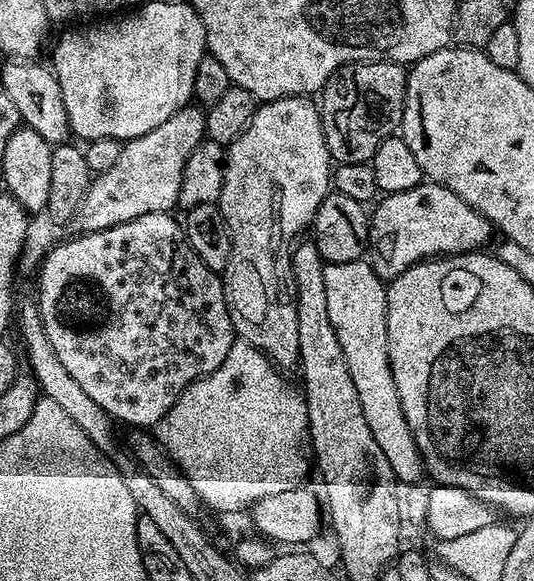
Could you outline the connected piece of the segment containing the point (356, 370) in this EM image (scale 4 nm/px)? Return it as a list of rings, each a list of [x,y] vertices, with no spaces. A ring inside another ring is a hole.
[[[360,258],[351,262],[326,263],[323,270],[323,287],[327,294],[327,318],[331,318],[331,326],[335,326],[335,338],[339,338],[339,346],[343,346],[343,358],[347,358],[347,370],[351,370],[351,382],[355,382],[355,391],[359,393],[359,406],[363,406],[363,418],[367,418],[367,427],[371,429],[375,442],[379,442],[379,450],[383,450],[387,462],[391,462],[391,470],[395,470],[398,481],[402,485],[413,484],[417,479],[422,479],[423,465],[411,428],[403,418],[399,390],[395,390],[395,378],[389,365],[386,281],[377,275],[368,259]]]

